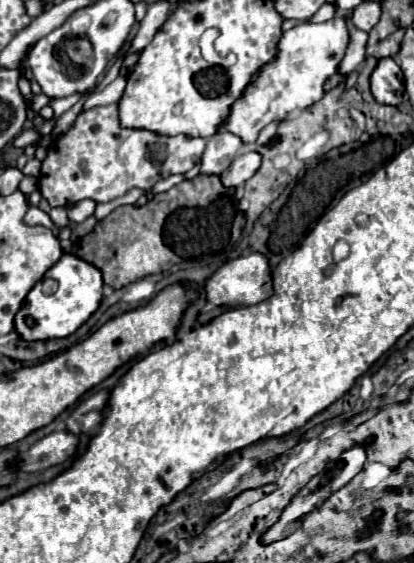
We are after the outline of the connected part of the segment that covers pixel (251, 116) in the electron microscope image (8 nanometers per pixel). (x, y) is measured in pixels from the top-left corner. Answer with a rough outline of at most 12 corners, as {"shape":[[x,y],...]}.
{"shape":[[339,16],[283,32],[219,132],[253,144],[325,96],[349,30]]}

